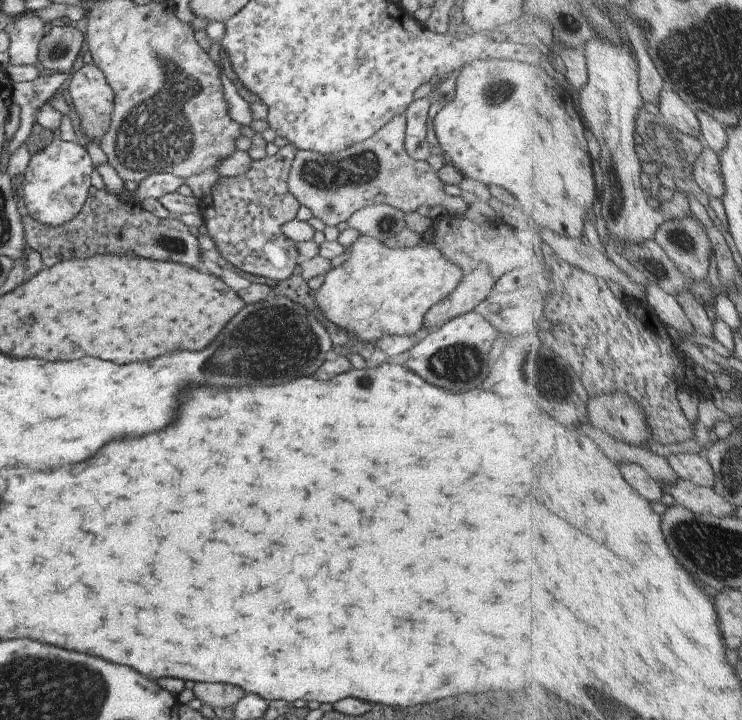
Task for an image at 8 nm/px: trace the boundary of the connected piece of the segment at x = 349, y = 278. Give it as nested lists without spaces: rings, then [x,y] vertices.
[[[359,235],[349,246],[348,252],[347,258],[339,266],[324,274],[323,283],[314,292],[314,303],[325,318],[337,328],[345,330],[347,336],[372,345],[381,336],[417,333],[429,307],[445,298],[462,278],[460,266],[443,257],[433,242],[423,248],[417,244],[412,248],[391,249],[375,239]]]

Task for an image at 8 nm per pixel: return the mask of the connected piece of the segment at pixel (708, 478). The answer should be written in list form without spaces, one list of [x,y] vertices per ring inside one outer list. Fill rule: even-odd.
[[[677,453],[667,456],[669,464],[676,470],[679,479],[693,481],[702,487],[713,488],[716,472],[705,454]]]

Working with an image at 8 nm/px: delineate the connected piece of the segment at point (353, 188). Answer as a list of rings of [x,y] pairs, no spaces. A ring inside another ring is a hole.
[[[404,116],[386,122],[377,132],[361,142],[336,153],[320,155],[299,151],[293,157],[287,190],[298,204],[311,210],[313,217],[327,226],[345,222],[357,209],[369,205],[387,205],[402,213],[415,212],[423,206],[441,206],[443,183],[425,161],[413,160],[404,152]]]

